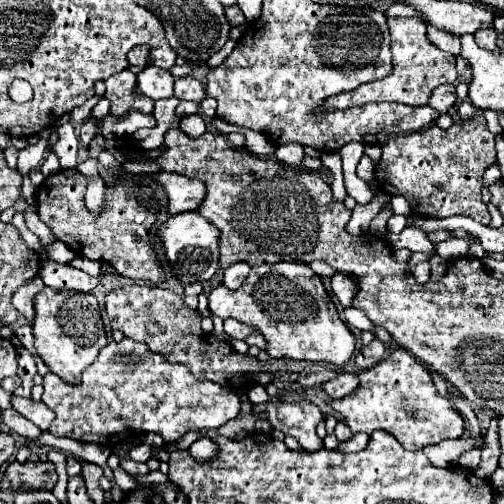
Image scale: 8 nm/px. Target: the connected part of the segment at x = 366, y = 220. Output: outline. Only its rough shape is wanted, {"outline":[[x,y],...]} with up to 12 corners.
{"outline":[[380,192],[368,206],[352,210],[346,230],[368,234],[372,218],[390,196]]}

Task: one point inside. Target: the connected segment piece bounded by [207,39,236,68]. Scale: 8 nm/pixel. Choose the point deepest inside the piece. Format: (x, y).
(217, 58)

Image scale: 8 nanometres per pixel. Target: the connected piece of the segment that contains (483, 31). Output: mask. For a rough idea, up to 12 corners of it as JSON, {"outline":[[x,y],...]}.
{"outline":[[480,28],[474,38],[480,48],[494,50],[496,32]]}

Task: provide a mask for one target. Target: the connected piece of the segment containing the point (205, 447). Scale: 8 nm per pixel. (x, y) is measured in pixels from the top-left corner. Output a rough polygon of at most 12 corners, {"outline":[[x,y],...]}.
{"outline":[[204,437],[189,447],[198,463],[217,454],[217,444]]}

